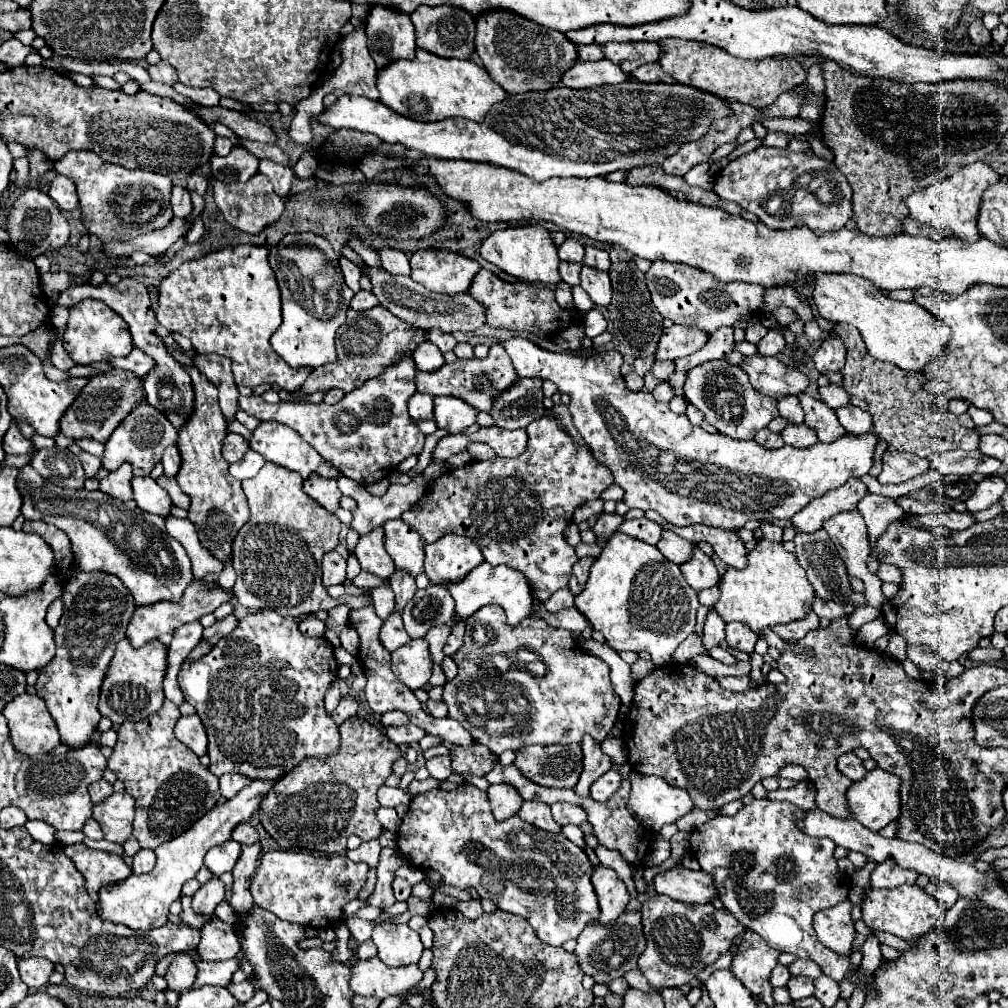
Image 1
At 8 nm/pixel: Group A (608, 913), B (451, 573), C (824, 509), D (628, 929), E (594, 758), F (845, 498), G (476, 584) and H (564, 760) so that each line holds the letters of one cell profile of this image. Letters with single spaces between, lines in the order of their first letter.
A
B
C F
D
E
G
H

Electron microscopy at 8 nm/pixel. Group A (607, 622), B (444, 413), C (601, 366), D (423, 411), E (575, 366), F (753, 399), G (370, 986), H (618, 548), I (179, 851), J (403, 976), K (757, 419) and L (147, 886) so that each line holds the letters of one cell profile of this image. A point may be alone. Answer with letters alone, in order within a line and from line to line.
A H
B
C E
D
F K
G J
I L

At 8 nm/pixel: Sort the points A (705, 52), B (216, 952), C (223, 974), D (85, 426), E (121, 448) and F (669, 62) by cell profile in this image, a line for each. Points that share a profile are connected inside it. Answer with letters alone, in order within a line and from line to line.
A F
B
C
D
E

